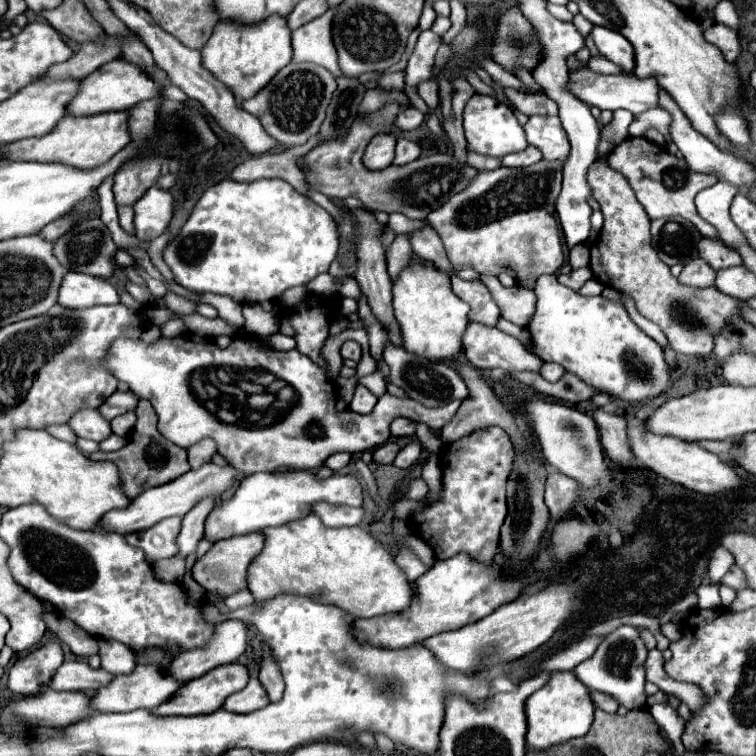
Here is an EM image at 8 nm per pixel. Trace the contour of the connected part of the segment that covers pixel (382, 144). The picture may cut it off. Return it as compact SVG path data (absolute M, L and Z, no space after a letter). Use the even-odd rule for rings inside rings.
M376 134L364 152L362 164L368 170L388 168L394 160L394 146L396 146L396 138L392 134Z

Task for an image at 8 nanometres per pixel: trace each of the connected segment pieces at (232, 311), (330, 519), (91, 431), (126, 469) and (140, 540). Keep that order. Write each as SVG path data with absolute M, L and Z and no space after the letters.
M200 292L200 302L210 304L220 312L220 318L226 320L228 324L242 328L244 326L244 316L242 316L242 306L234 302L232 298L226 296L212 296L210 292Z
M316 504L314 514L320 516L320 520L326 526L360 526L364 518L362 508L352 508L352 506L330 506L330 504Z
M82 408L72 416L68 426L74 430L76 436L88 438L94 442L102 442L110 436L110 422L94 408Z
M142 400L136 408L136 424L130 432L130 440L124 448L116 450L116 452L94 452L90 458L92 460L112 460L118 470L120 470L120 478L122 478L122 488L124 494L128 498L136 498L140 496L140 492L144 492L146 488L152 486L162 486L170 480L176 480L178 476L186 474L190 470L188 458L186 458L186 450L172 444L170 440L166 440L160 432L158 432L158 416L152 408L152 404L148 404L148 400Z
M172 516L172 518L158 522L156 526L148 528L148 530L142 530L136 534L134 532L126 534L124 540L130 546L144 550L146 560L150 564L154 564L156 560L172 558L176 554L176 536L180 532L180 522L182 522L180 516Z

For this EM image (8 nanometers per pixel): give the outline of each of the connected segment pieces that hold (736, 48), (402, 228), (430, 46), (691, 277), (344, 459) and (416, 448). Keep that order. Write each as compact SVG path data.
M714 24L712 28L708 28L706 32L704 32L704 40L708 40L712 46L716 46L716 48L720 48L720 52L724 54L724 60L728 60L728 62L736 62L738 60L738 56L742 54L742 46L740 46L740 40L738 40L738 34L732 30L732 28L728 28L728 26L724 26L724 24Z
M396 212L390 214L390 220L388 220L388 226L390 226L396 234L408 234L408 232L412 232L412 230L424 226L424 224L428 224L428 222L426 222L426 220L420 220L420 222L408 220L406 216L400 216L400 214L396 214Z
M426 30L418 36L414 54L408 60L405 68L405 84L416 86L420 80L428 80L432 76L434 56L442 44L442 38L436 36L432 30Z
M696 256L694 260L690 260L690 262L684 266L682 274L678 276L678 280L680 280L682 284L694 286L694 288L714 286L714 278L716 278L716 272L714 272L712 266L710 266L704 258L700 258L700 256Z
M336 452L336 454L328 456L326 466L330 466L332 470L340 470L340 468L344 468L344 466L348 464L348 460L350 460L350 454L346 454L346 452Z
M416 442L404 446L404 448L398 452L398 456L396 456L396 460L394 460L394 466L398 466L398 468L410 468L410 466L418 460L420 450L422 450L422 446L416 444Z

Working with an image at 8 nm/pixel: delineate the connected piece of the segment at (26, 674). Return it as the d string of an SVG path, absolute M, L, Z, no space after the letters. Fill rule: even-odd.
M44 642L26 658L18 658L8 674L8 688L20 696L36 696L48 688L48 680L56 674L64 660L58 642Z

